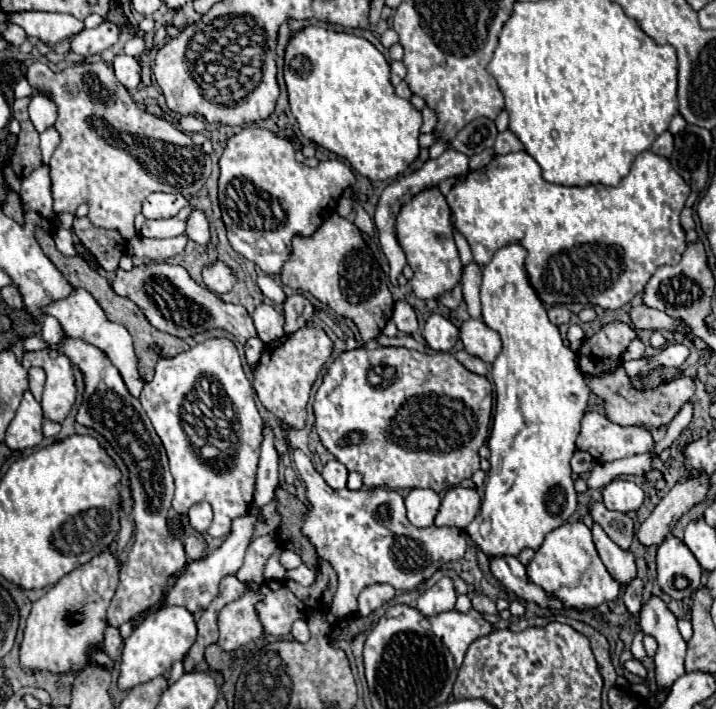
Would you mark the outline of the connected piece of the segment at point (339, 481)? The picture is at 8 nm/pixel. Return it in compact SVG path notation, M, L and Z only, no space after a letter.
M329 460L323 466L321 476L333 490L343 490L347 486L347 468L337 460Z

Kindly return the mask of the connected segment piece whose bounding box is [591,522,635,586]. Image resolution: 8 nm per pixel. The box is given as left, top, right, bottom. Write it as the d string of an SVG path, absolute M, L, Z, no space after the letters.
M593 522L591 526L593 532L593 542L597 546L597 552L605 564L605 568L619 580L619 584L627 586L635 578L635 560L631 552L621 550L605 532L603 528Z

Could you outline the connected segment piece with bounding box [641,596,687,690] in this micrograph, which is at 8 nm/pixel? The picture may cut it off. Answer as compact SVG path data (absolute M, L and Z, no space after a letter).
M651 596L641 608L641 630L647 636L653 636L659 644L655 654L655 680L657 688L670 688L675 680L685 674L685 650L687 644L679 636L677 618L665 606L659 596Z

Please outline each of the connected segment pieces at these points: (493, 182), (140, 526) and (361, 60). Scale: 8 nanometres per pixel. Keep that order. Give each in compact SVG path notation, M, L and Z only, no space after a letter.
M651 150L641 152L631 164L629 174L619 186L557 186L549 184L541 176L541 166L525 152L513 152L505 156L493 156L493 160L481 168L469 172L461 182L447 194L449 208L453 208L455 228L469 242L473 262L483 268L491 262L495 250L507 244L521 244L527 250L525 270L529 284L537 292L539 300L547 306L555 304L593 304L609 310L617 310L631 298L643 292L649 278L659 266L677 264L687 248L685 230L681 228L679 214L685 206L691 188L671 168L669 160L653 154Z
M69 336L61 344L61 350L63 354L69 356L73 366L77 366L83 372L85 392L77 412L77 422L87 428L95 428L123 458L129 470L129 486L133 496L131 514L137 524L137 530L129 556L121 566L121 582L107 610L109 626L117 628L123 622L129 622L135 614L159 604L167 580L175 572L183 570L187 564L183 544L177 538L173 538L167 528L167 510L171 508L173 500L173 478L169 472L165 448L151 420L143 412L139 398L127 392L127 386L123 384L119 370L111 364L111 360L107 360L107 354L83 340Z
M305 26L291 34L285 48L283 78L287 84L291 112L299 122L301 134L345 158L359 174L369 180L387 180L401 174L419 156L419 128L421 112L399 98L389 78L389 64L385 56L367 40L349 32L335 32L321 26Z

